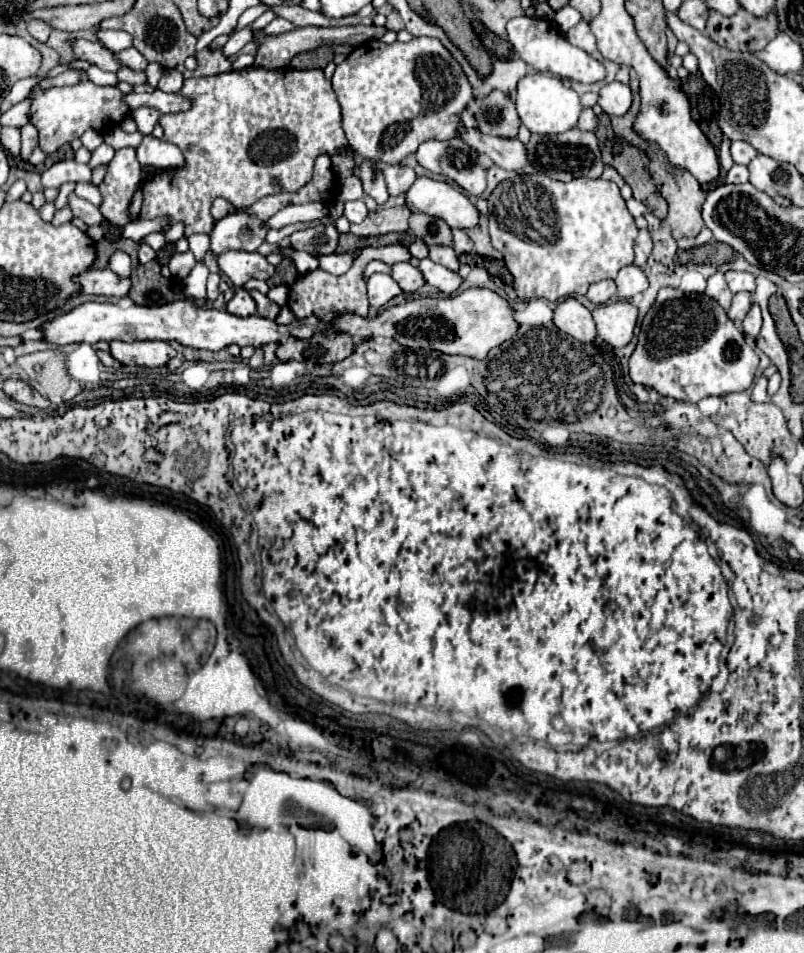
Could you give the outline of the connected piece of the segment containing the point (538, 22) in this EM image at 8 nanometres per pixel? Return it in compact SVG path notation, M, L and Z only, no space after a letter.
M520 16L512 18L508 22L508 42L514 46L514 50L520 54L520 58L532 66L538 72L550 72L560 78L568 78L572 82L582 82L582 84L594 84L602 82L606 78L606 68L594 60L590 54L584 50L572 46L562 32L558 32L554 26L550 26L542 18L530 18L530 16Z

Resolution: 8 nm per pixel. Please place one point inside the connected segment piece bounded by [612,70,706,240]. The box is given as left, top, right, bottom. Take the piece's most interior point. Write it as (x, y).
(680, 189)

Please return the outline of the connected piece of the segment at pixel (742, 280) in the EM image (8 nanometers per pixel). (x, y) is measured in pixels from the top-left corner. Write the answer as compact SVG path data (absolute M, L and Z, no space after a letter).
M726 272L726 282L730 286L730 290L736 292L754 292L756 284L754 284L754 276L750 272Z

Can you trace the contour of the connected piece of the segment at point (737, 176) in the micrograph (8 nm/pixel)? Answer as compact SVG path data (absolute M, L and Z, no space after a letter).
M734 164L726 174L726 182L734 182L734 184L748 182L748 168L742 164Z

